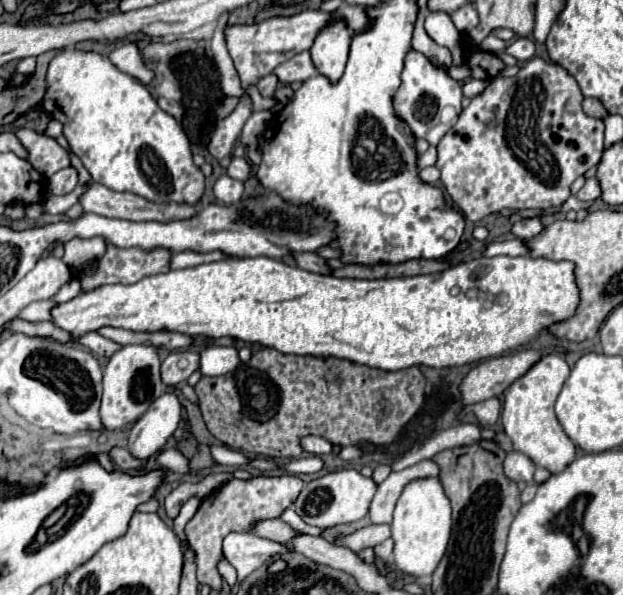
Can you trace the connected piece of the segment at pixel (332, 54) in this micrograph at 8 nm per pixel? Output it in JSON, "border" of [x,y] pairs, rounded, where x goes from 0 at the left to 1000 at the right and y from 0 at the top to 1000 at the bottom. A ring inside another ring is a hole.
{"border":[[[535,32],[509,55],[506,72],[496,82],[509,119],[535,133],[535,139],[547,129],[547,119],[554,116],[563,59],[567,55],[551,32]]]}

